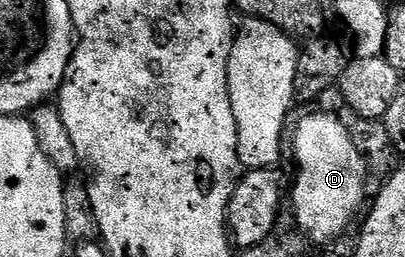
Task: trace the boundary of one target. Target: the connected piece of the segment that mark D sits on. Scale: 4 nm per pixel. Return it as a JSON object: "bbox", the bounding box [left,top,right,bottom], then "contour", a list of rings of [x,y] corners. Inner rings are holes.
{"bbox":[290,110,366,241],"contour":[[[316,110],[313,116],[304,116],[300,120],[300,125],[296,128],[296,181],[292,184],[292,192],[290,188],[290,200],[292,196],[292,212],[296,215],[299,231],[307,234],[313,241],[332,240],[342,237],[342,230],[344,228],[344,220],[348,220],[348,216],[357,214],[355,211],[356,201],[363,198],[366,194],[364,188],[364,180],[366,181],[366,165],[364,157],[361,155],[356,143],[352,141],[352,133],[348,130],[348,125],[339,115],[329,114],[323,110]]]}

